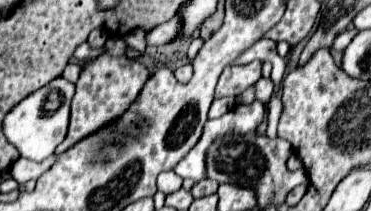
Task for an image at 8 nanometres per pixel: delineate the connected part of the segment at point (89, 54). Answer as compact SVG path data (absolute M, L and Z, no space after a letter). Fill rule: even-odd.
M80 43L76 49L74 49L74 59L86 63L86 61L92 61L99 55L104 53L104 49L92 49L88 43Z

